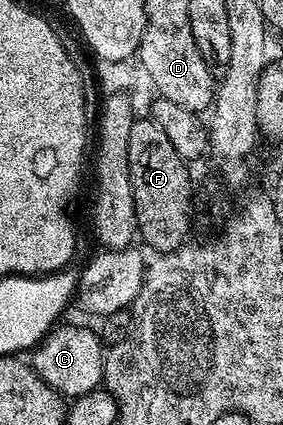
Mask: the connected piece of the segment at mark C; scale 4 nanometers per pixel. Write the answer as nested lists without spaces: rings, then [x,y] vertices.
[[[58,324],[34,346],[28,361],[35,372],[47,384],[62,395],[63,399],[73,400],[103,385],[102,364],[104,345],[86,326],[62,326]]]

